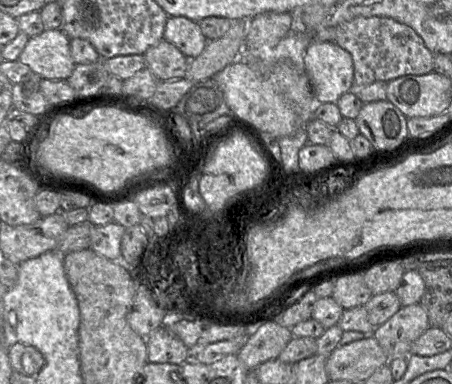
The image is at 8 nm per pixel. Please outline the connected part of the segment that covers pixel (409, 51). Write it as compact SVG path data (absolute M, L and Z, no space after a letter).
M357 17L351 21L343 22L336 27L334 43L352 56L355 86L366 86L375 81L389 82L404 75L424 75L434 69L433 53L427 49L422 38L411 27L391 18Z

